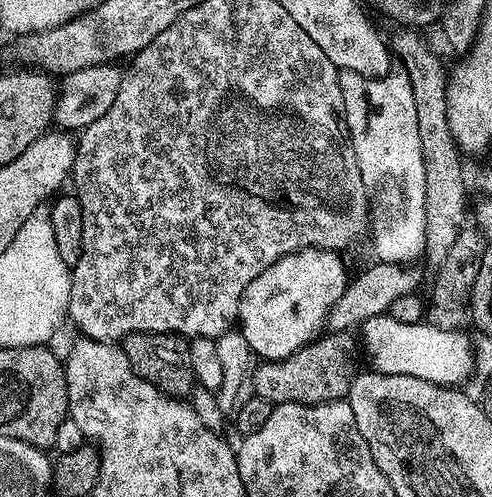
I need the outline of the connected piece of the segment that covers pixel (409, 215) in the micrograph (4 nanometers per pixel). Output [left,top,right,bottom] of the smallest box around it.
[339,71,427,265]

